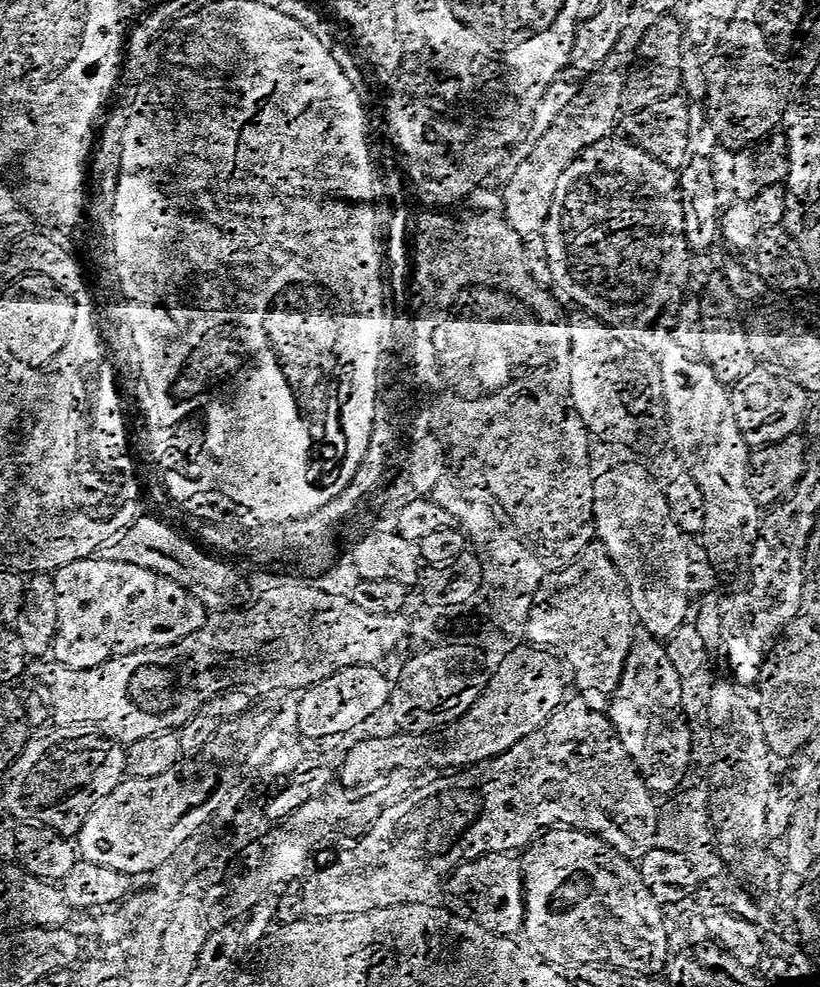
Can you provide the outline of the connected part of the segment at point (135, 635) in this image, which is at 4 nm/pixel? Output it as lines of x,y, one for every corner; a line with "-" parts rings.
93,558
71,564
59,569
55,573
55,577
58,586
58,618
56,619
56,629
54,630
50,656
63,668
73,668
79,672
92,672
95,668
109,668
111,664
118,664
121,660
132,660
135,656
145,656
147,652
157,652
163,648
174,646
194,635
205,624
210,615
209,609
205,608
204,603
198,598
194,598
194,594
182,590
182,586
178,586
150,570
139,568
133,564
116,564
111,558

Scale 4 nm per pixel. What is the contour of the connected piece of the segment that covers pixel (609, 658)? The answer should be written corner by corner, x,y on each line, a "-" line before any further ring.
604,535
589,536
573,560
541,575
532,603
532,636
563,649
582,683
615,685
624,661
629,627
626,586

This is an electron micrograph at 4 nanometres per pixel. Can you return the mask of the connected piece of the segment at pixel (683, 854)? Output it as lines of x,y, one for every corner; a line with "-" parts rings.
699,787
684,788
681,792
659,801
652,847
662,850
662,854
674,854
674,858
678,858
678,862
683,862
686,870
690,870
690,874
694,874
698,882
715,880
721,875
720,863
708,833
706,798

